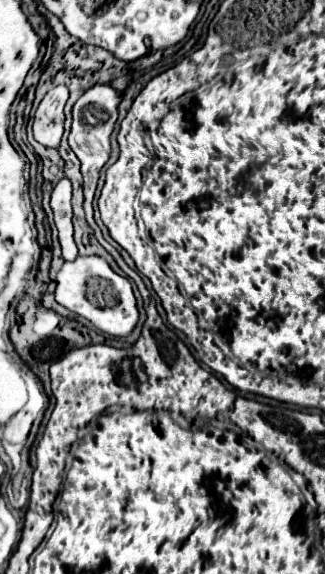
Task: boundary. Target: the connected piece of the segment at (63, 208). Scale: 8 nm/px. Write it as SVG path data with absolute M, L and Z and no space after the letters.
M62 178L54 192L52 192L52 210L54 210L54 222L58 228L58 238L62 246L62 258L64 260L76 260L78 258L78 248L74 242L74 230L72 230L72 184L68 178Z

